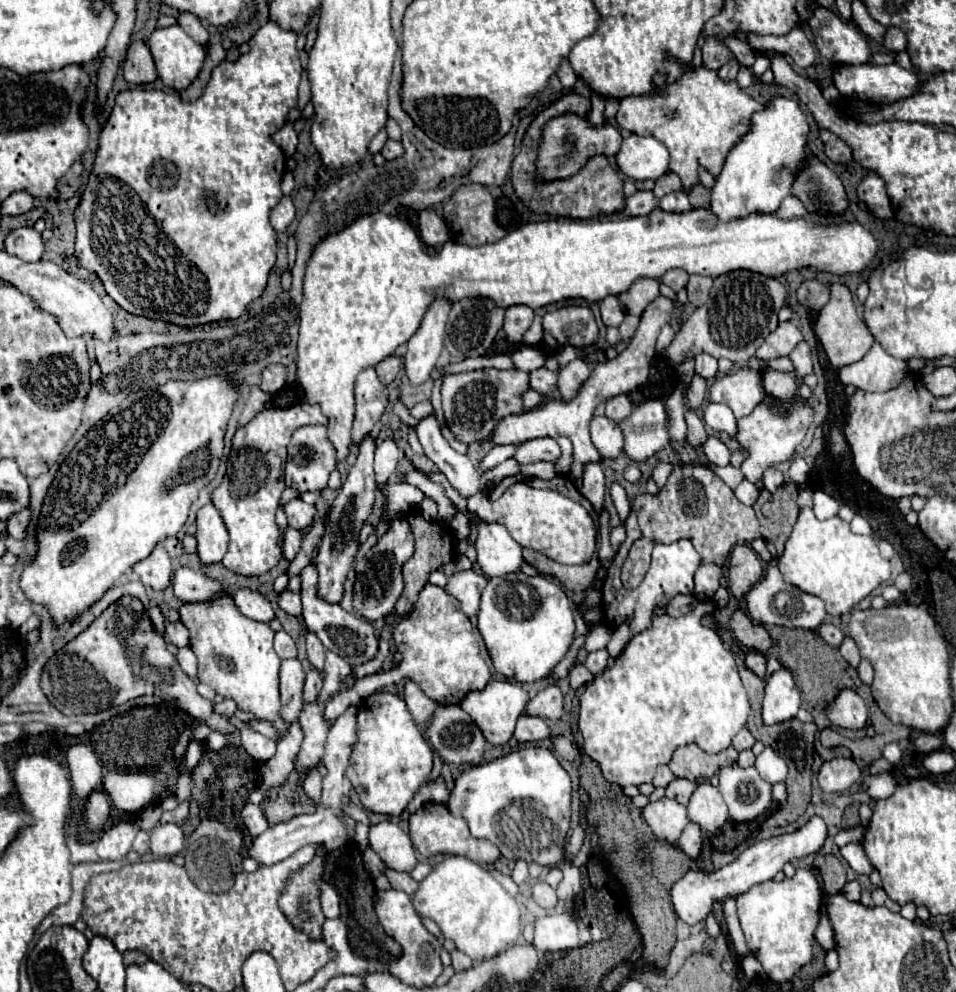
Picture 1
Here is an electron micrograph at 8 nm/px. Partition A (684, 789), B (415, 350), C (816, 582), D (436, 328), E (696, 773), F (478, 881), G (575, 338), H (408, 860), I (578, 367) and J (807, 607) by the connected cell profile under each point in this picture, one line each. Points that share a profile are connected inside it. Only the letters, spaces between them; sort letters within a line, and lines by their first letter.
A
B D
C
E
F
G
H
I
J

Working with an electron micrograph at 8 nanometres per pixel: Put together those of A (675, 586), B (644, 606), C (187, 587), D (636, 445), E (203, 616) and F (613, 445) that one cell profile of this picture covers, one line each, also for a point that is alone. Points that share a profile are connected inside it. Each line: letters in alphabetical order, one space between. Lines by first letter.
A B
C
D
E
F

